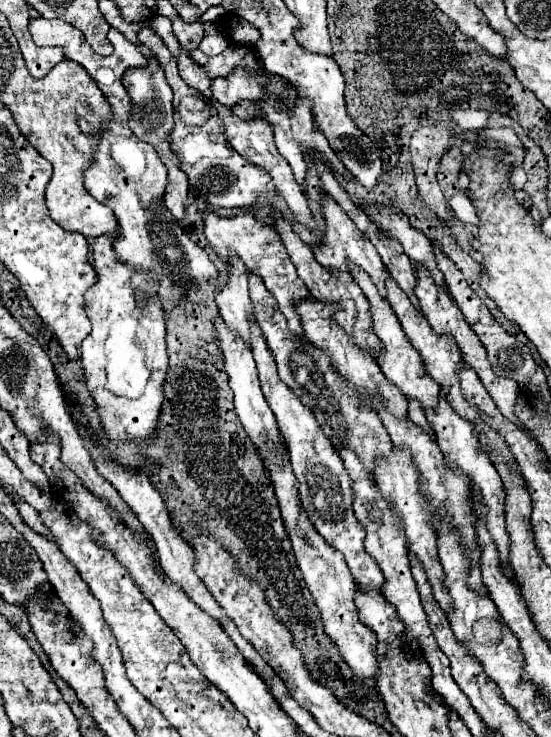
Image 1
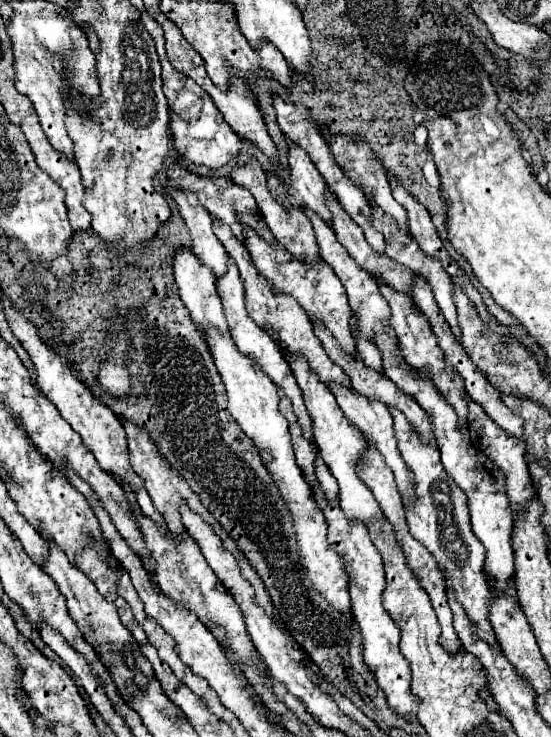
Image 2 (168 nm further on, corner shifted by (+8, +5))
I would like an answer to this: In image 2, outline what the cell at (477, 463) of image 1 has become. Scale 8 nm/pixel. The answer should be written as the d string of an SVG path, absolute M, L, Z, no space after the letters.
M380 285L380 291L390 305L392 327L396 329L396 333L400 333L400 343L404 345L404 357L406 357L408 365L418 373L420 379L430 379L434 383L434 387L438 389L438 393L448 401L448 405L452 405L452 409L458 415L458 429L462 431L464 439L470 441L468 395L464 393L464 381L460 381L460 377L456 377L456 369L452 369L452 365L448 365L444 361L444 355L440 353L440 347L436 345L436 337L432 333L430 323L428 323L428 329L424 329L424 325L420 325L420 317L416 317L416 313L412 313L412 309L408 309L408 297L400 297L400 293L392 293L392 289L384 289L384 285Z

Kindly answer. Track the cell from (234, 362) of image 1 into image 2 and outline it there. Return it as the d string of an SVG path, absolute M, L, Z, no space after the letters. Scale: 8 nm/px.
M182 249L174 257L174 279L176 279L176 285L180 289L180 299L184 301L186 309L190 311L190 317L192 317L194 325L198 327L198 331L204 337L208 335L210 329L218 329L220 333L226 333L228 321L226 321L226 315L224 315L224 309L222 309L222 301L216 293L216 285L214 285L216 279L212 277L212 271L204 269L194 253Z

